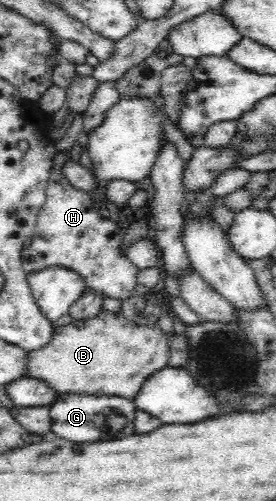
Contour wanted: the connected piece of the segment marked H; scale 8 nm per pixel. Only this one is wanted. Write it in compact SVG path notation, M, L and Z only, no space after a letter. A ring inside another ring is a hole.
M57 152L47 183L46 199L31 237L32 243L21 253L22 267L27 274L49 267L70 268L82 276L86 288L101 293L105 298L126 300L137 285L139 269L121 254L122 235L118 224L101 216L88 192L72 187L62 174L66 159L63 152Z

